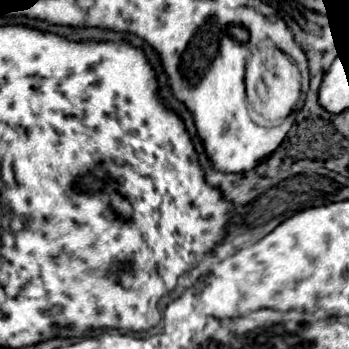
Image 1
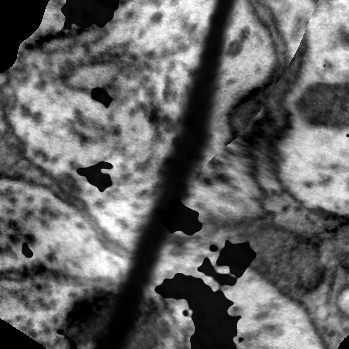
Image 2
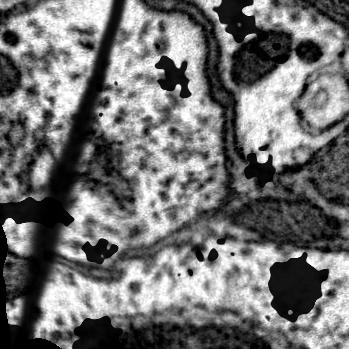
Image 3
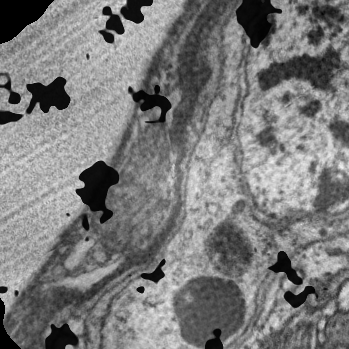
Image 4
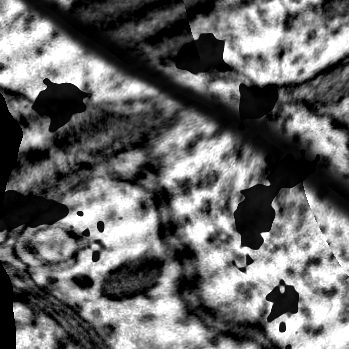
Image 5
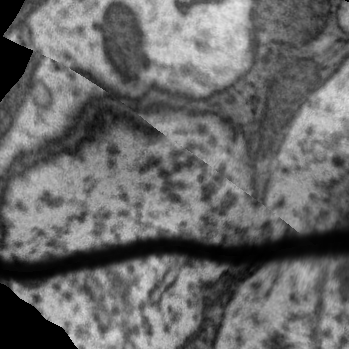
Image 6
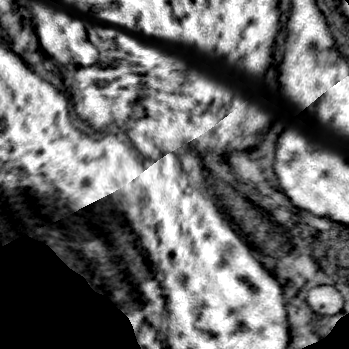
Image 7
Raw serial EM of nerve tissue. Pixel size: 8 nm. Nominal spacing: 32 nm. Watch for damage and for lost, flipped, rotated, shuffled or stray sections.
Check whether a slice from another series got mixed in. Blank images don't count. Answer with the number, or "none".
4

